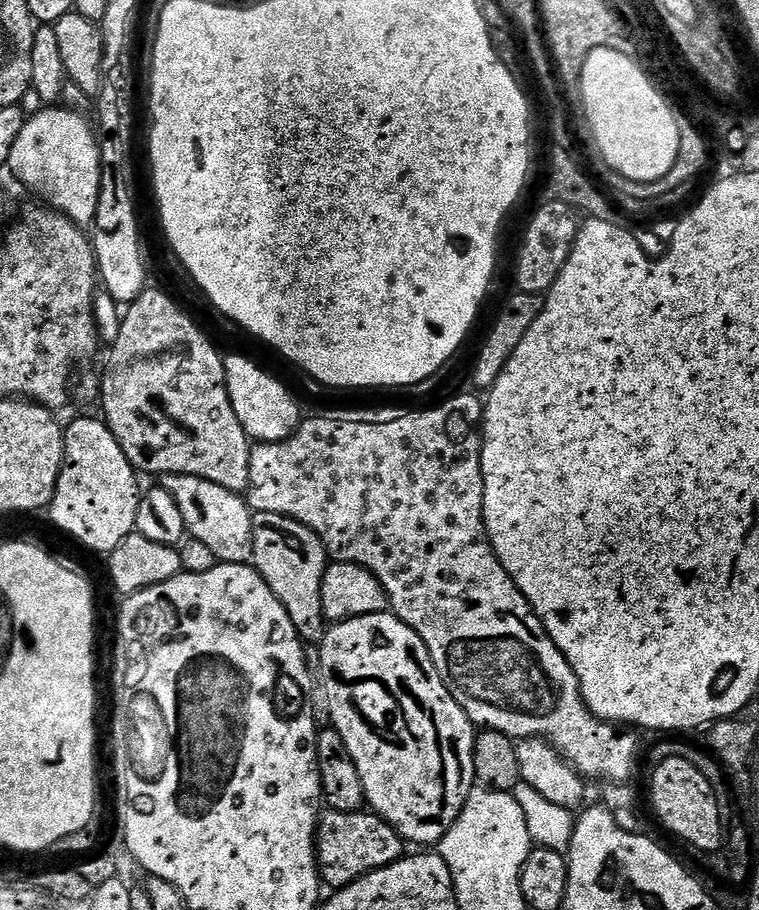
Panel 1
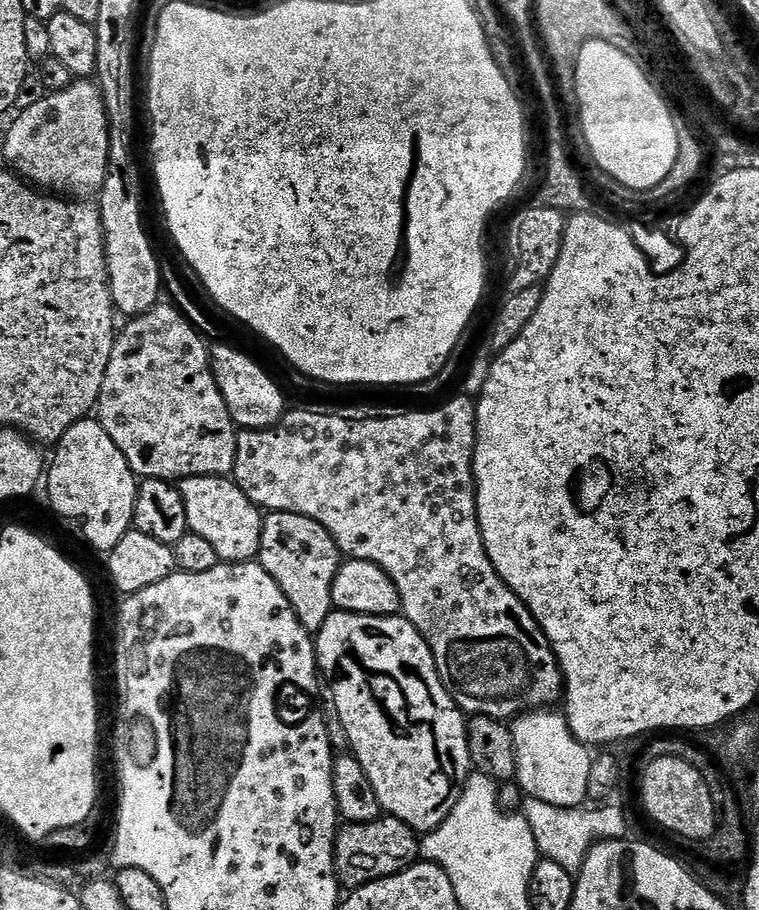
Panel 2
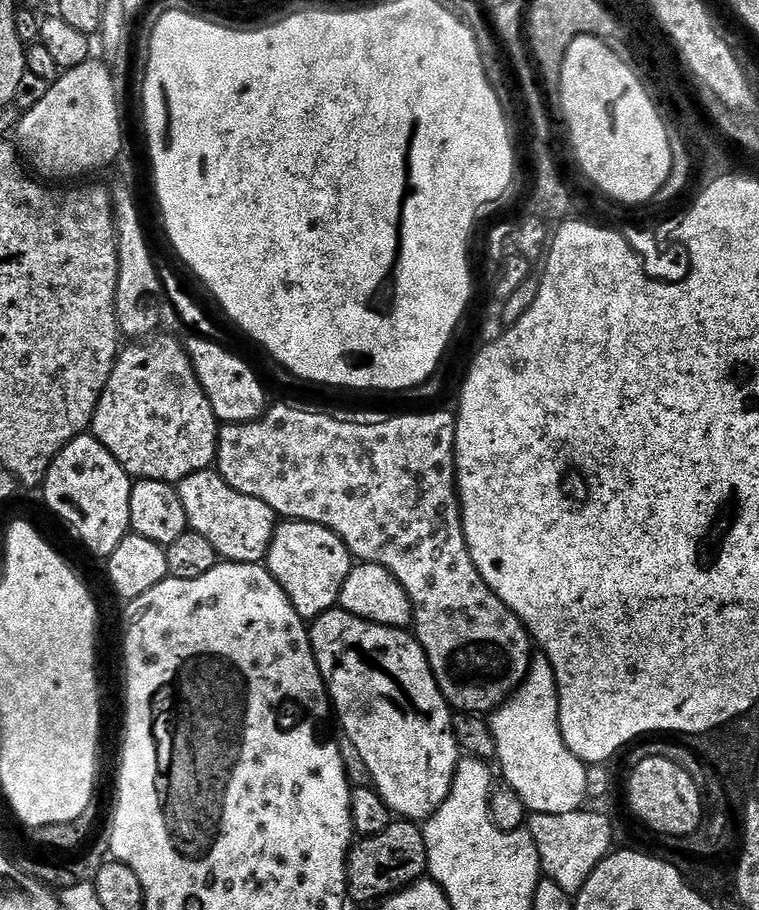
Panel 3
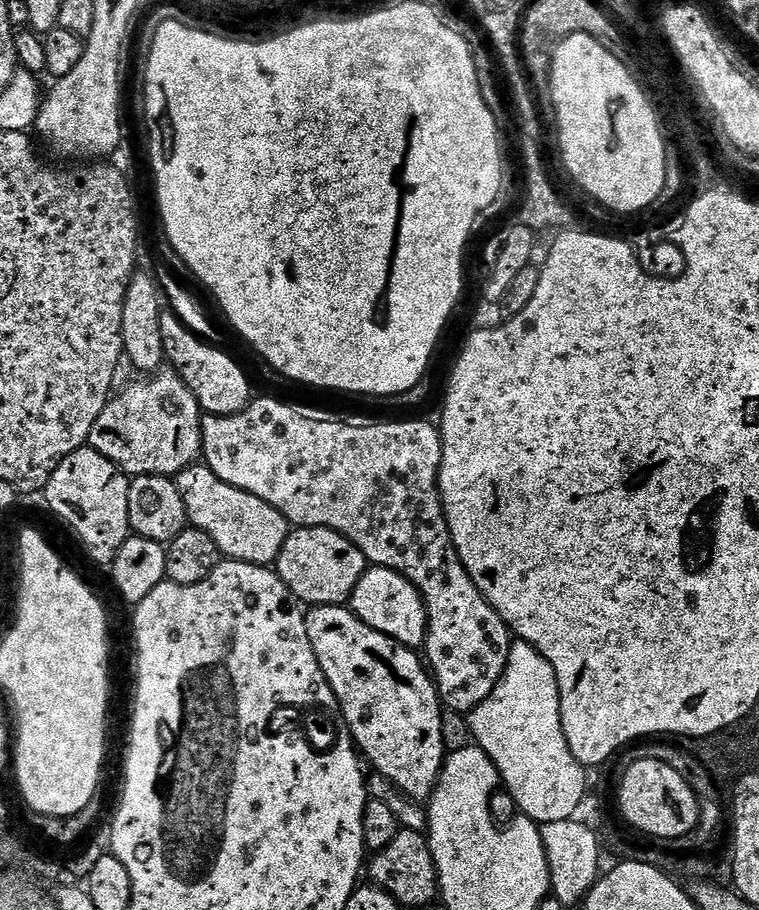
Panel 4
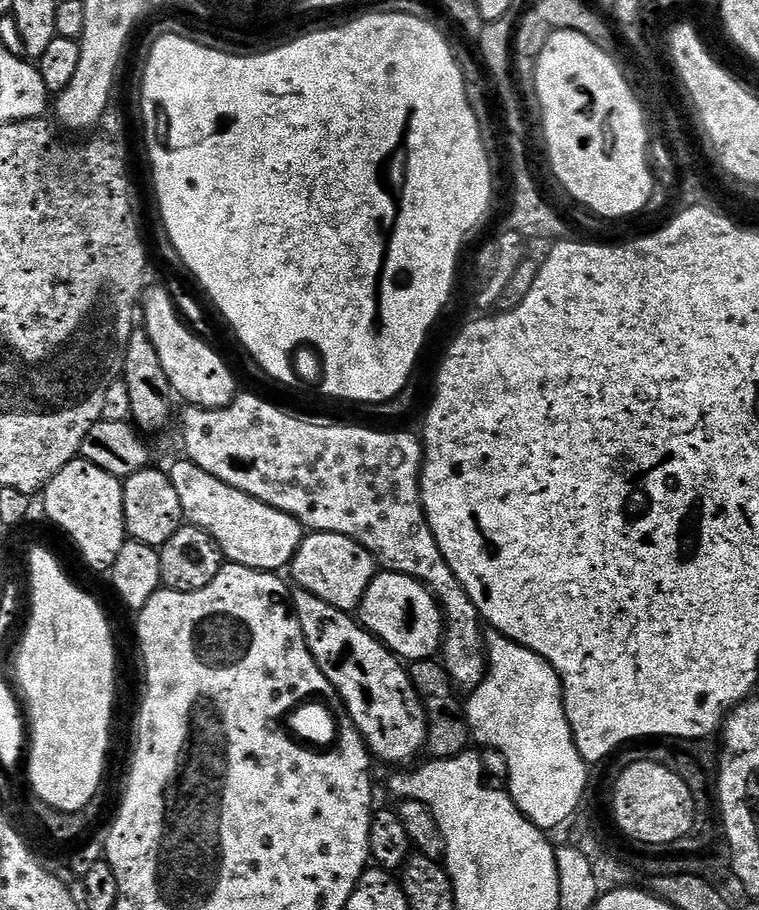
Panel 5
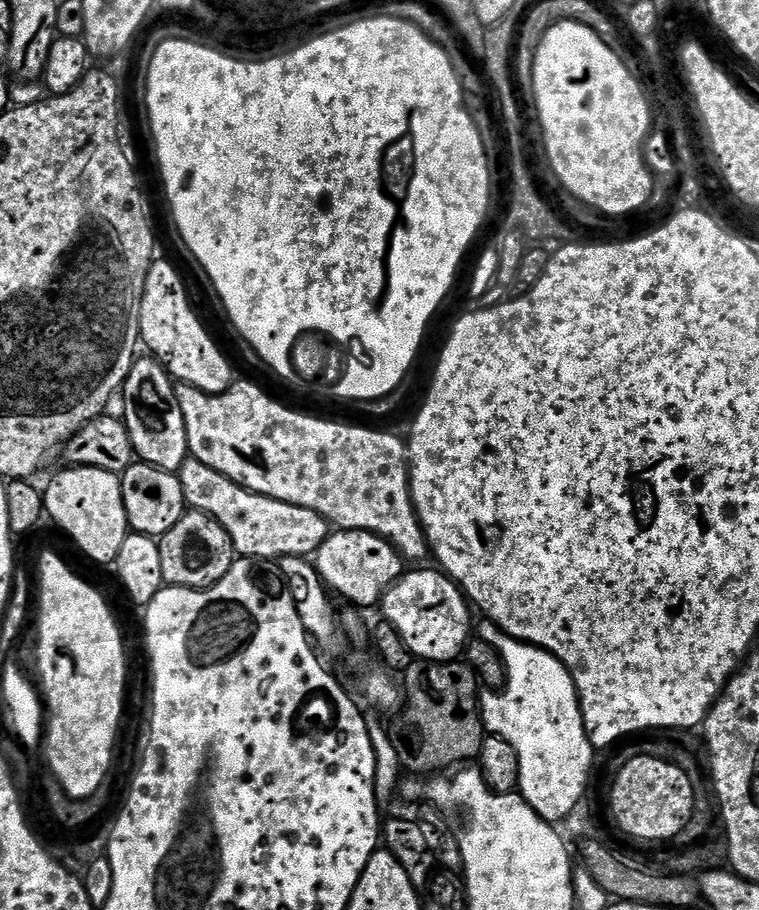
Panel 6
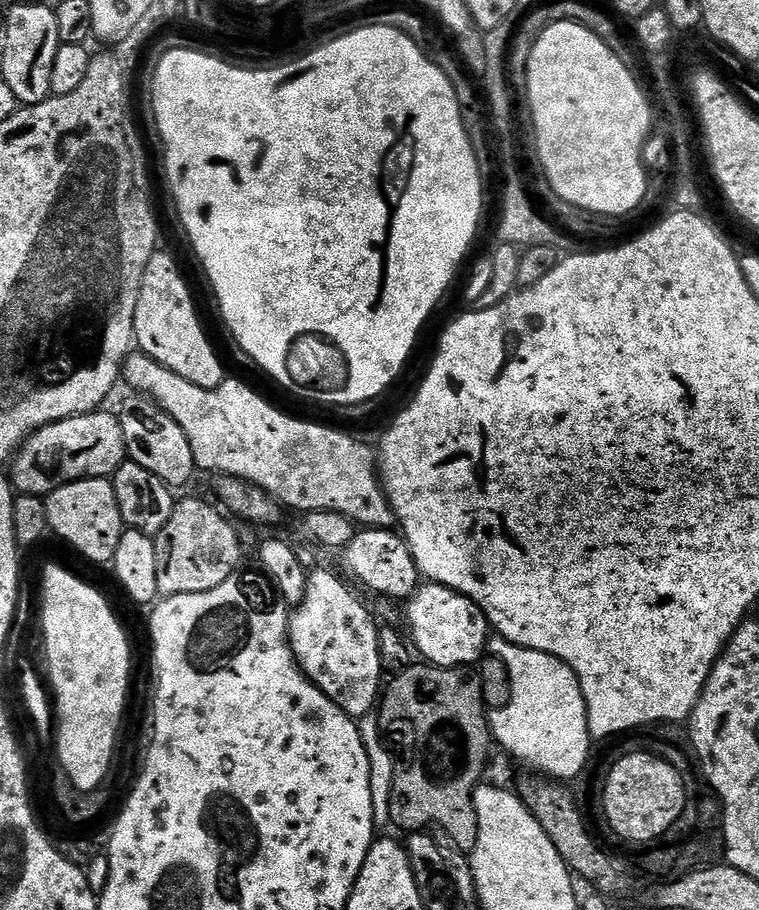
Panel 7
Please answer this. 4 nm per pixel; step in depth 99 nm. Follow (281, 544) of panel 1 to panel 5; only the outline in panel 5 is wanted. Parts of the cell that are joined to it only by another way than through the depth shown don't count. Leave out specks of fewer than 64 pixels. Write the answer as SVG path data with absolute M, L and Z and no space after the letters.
M309 531L298 546L290 565L290 573L292 572L293 578L300 583L299 587L303 591L310 592L322 598L322 602L349 614L359 609L362 598L377 571L377 557L373 556L366 546L362 546L346 534L333 532Z

